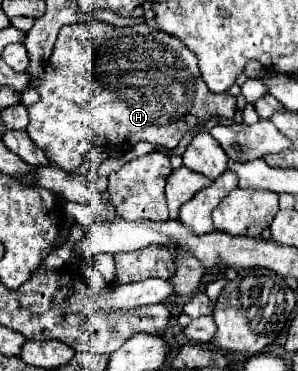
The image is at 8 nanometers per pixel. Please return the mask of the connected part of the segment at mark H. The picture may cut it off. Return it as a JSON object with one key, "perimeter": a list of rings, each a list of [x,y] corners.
{"perimeter":[[[97,19],[67,26],[71,27],[59,31],[52,55],[46,63],[43,83],[39,87],[41,99],[27,107],[27,133],[47,153],[51,163],[61,169],[75,171],[91,147],[121,145],[123,149],[129,149],[139,141],[149,141],[175,149],[187,127],[195,127],[201,119],[215,115],[231,119],[235,115],[235,97],[209,93],[201,79],[197,57],[185,49],[179,39],[157,31],[155,27],[113,27]]]}

